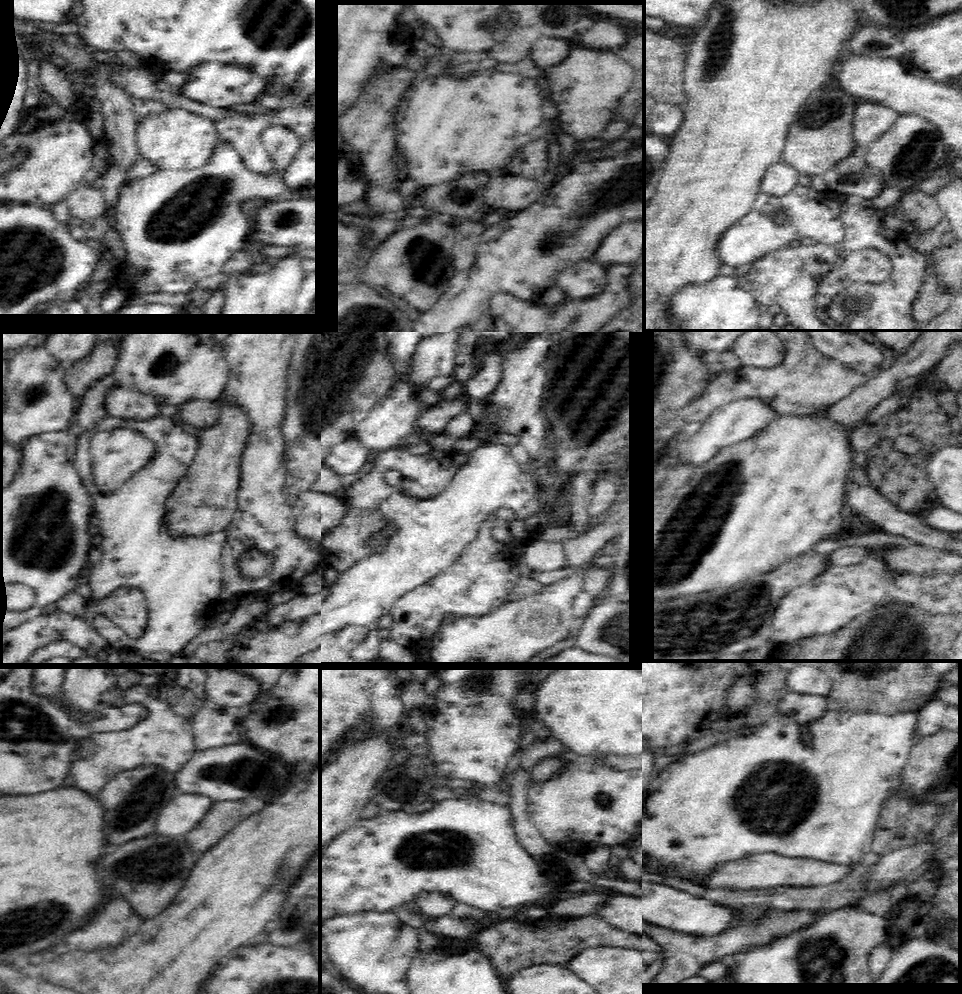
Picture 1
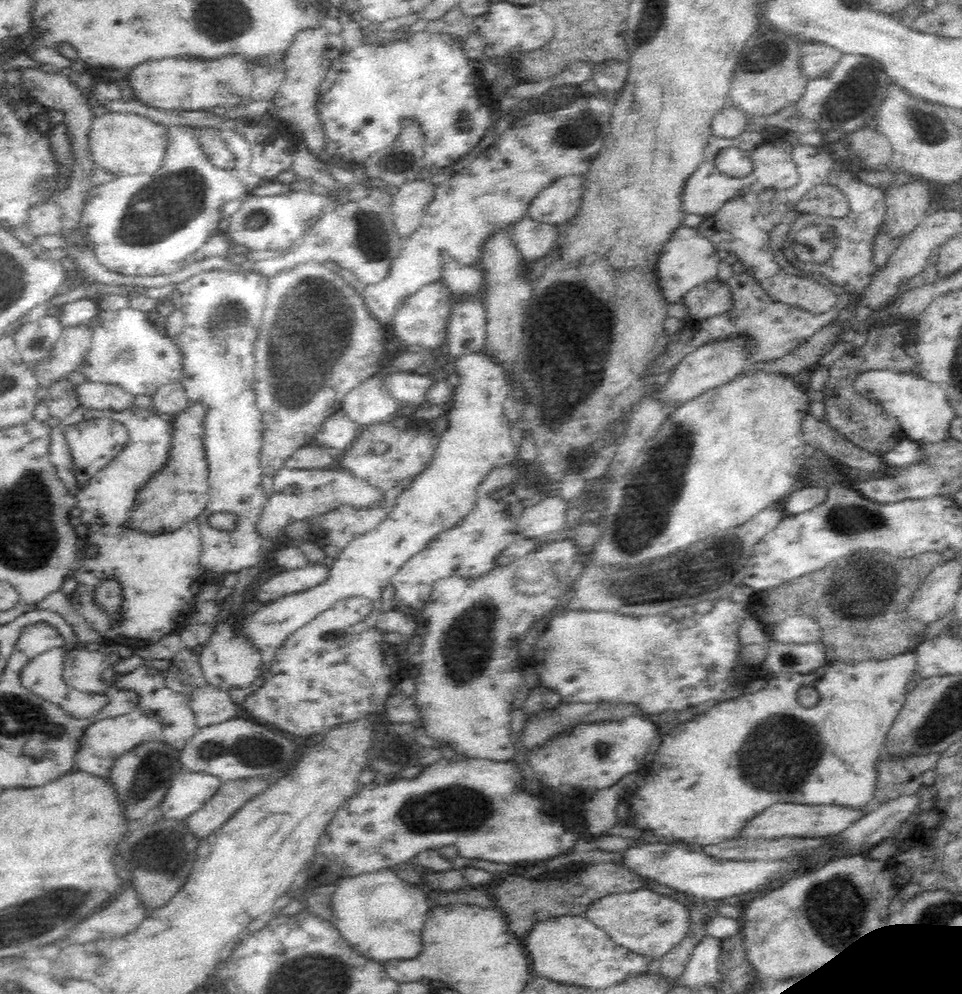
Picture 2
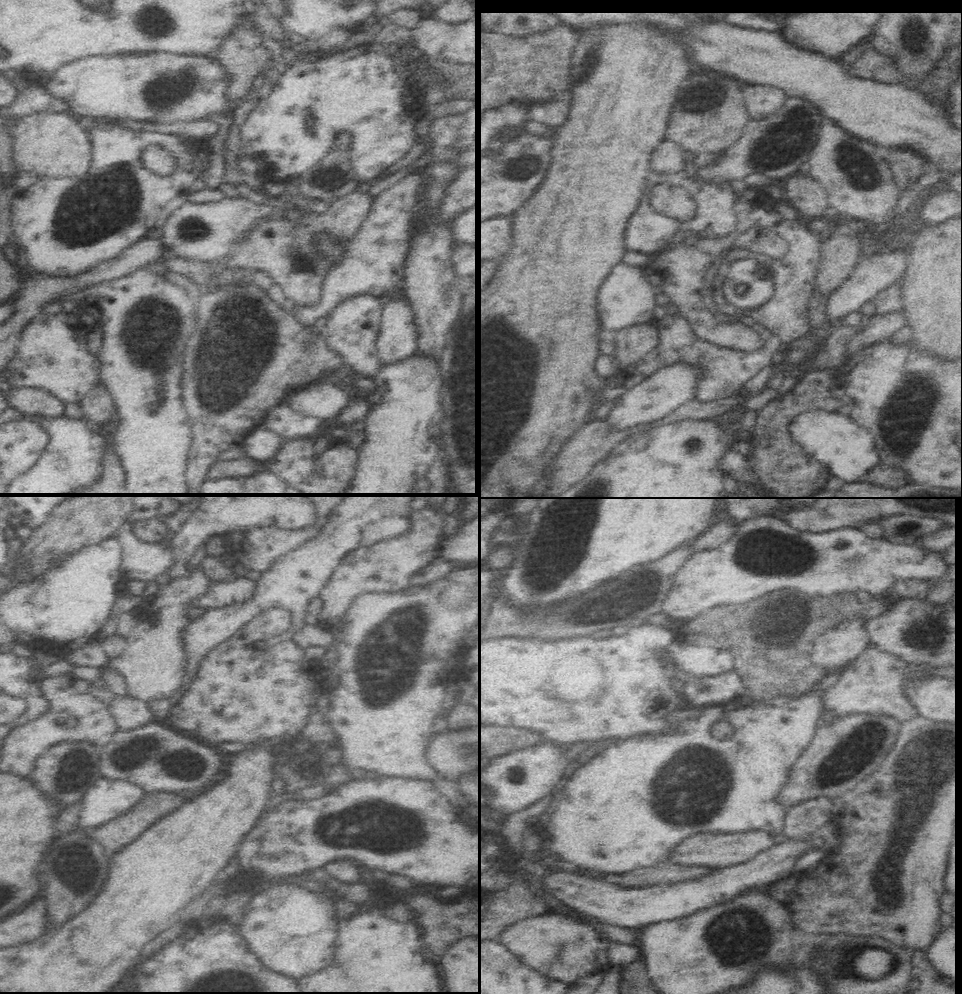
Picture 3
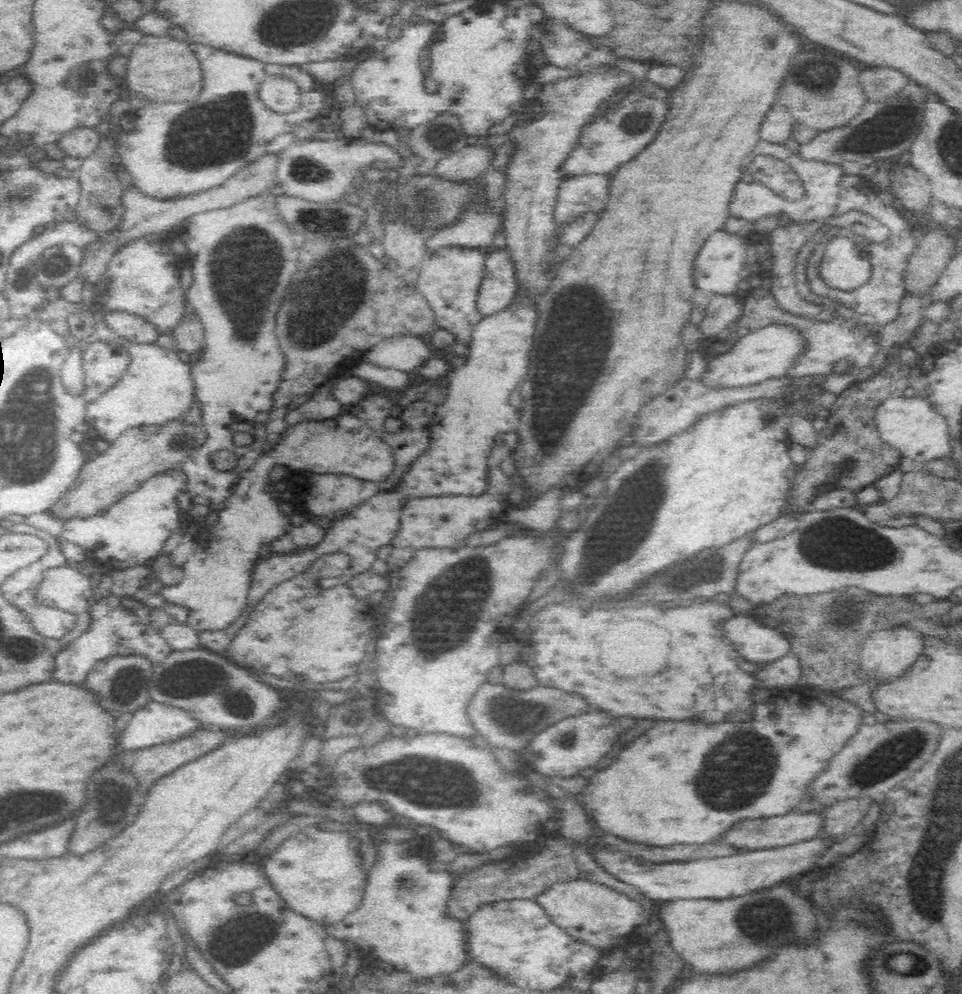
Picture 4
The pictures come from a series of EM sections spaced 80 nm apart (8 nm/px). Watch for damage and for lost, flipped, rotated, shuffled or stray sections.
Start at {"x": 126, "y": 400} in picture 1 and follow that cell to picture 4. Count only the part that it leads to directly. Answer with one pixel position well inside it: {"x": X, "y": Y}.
{"x": 133, "y": 328}

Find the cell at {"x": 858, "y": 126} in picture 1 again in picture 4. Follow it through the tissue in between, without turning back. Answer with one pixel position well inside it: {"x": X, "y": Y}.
{"x": 879, "y": 84}

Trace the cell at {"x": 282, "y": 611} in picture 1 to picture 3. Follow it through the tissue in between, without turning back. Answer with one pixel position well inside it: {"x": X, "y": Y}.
{"x": 218, "y": 595}

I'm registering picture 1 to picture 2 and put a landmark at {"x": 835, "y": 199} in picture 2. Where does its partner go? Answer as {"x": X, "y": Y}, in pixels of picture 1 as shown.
{"x": 883, "y": 262}

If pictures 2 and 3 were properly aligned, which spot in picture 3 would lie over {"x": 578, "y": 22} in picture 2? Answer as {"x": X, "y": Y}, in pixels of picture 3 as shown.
{"x": 517, "y": 57}

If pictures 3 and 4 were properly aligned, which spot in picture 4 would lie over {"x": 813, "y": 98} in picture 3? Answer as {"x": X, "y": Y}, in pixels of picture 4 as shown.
{"x": 925, "y": 85}

